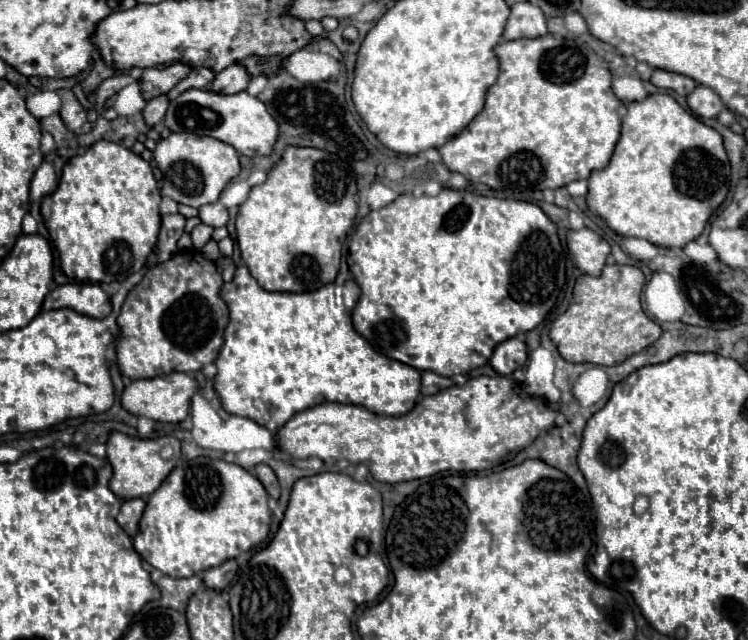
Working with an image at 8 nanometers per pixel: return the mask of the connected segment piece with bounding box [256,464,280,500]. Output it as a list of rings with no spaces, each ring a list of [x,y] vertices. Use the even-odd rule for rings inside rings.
[[[258,464],[258,466],[256,466],[256,476],[258,476],[258,480],[264,484],[266,492],[268,492],[272,498],[278,500],[278,496],[280,496],[280,486],[278,486],[278,480],[276,480],[276,474],[272,472],[272,468],[270,468],[268,464]]]

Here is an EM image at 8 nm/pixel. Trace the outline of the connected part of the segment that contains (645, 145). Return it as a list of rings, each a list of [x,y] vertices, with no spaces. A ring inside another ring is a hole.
[[[652,94],[648,96],[646,100],[642,102],[632,102],[628,106],[628,112],[626,116],[622,118],[622,134],[620,134],[620,140],[614,148],[614,154],[608,162],[606,168],[602,170],[594,170],[588,178],[588,196],[586,196],[586,202],[588,202],[588,210],[592,210],[594,214],[598,214],[606,224],[608,228],[612,228],[616,234],[620,236],[634,236],[634,238],[644,238],[656,246],[666,246],[666,248],[672,248],[672,246],[678,246],[678,248],[684,248],[688,242],[696,240],[704,228],[706,228],[706,222],[710,220],[710,216],[716,212],[716,208],[726,200],[730,192],[730,160],[728,160],[728,154],[726,154],[726,148],[724,148],[724,140],[720,136],[720,132],[716,132],[714,128],[706,126],[700,118],[696,118],[694,114],[686,112],[670,94]]]

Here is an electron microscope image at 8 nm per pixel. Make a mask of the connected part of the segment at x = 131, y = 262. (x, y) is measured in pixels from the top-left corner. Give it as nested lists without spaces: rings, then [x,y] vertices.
[[[102,140],[90,146],[84,154],[70,158],[62,170],[58,188],[48,194],[40,206],[44,224],[50,232],[50,240],[58,250],[62,272],[72,280],[96,284],[124,282],[128,276],[140,272],[148,254],[152,252],[152,246],[158,240],[160,198],[162,196],[150,164],[124,146]]]

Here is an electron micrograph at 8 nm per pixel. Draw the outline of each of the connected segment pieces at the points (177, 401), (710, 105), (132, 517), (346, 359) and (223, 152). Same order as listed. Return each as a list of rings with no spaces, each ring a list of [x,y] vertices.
[[[170,372],[154,378],[132,380],[122,392],[122,408],[134,416],[146,416],[162,422],[182,422],[190,410],[190,398],[198,390],[198,384],[192,374]]]
[[[698,84],[694,92],[688,94],[688,106],[700,118],[716,118],[718,112],[724,110],[724,104],[718,94],[702,84]]]
[[[130,498],[130,500],[124,500],[122,502],[122,508],[120,508],[120,514],[118,514],[118,524],[124,528],[124,532],[128,536],[134,536],[136,530],[138,530],[138,520],[144,512],[144,498]]]
[[[244,264],[236,266],[236,274],[234,274],[234,280],[232,282],[226,282],[222,284],[220,288],[220,296],[222,300],[226,302],[228,310],[230,310],[230,322],[226,326],[226,332],[224,332],[224,344],[222,344],[222,350],[216,358],[216,376],[214,376],[214,390],[218,392],[220,400],[222,400],[222,406],[228,414],[236,414],[236,416],[248,416],[252,420],[256,420],[258,424],[264,424],[268,430],[276,432],[278,428],[282,428],[294,414],[306,410],[306,408],[312,408],[320,402],[340,402],[340,404],[356,404],[356,406],[364,406],[366,410],[370,412],[376,412],[376,414],[386,414],[386,416],[400,416],[400,414],[406,414],[414,408],[418,396],[420,396],[420,372],[414,370],[412,366],[406,366],[398,360],[390,360],[386,358],[384,354],[378,354],[356,330],[352,323],[352,310],[358,296],[360,296],[360,288],[354,280],[346,280],[342,285],[336,285],[335,283],[326,284],[314,292],[268,292],[264,288],[258,286],[258,282],[250,276],[248,268]]]
[[[190,132],[170,134],[168,138],[158,140],[154,160],[164,174],[162,194],[170,196],[178,204],[188,204],[194,208],[216,202],[224,186],[240,174],[238,152],[232,146],[210,136],[196,136]]]

